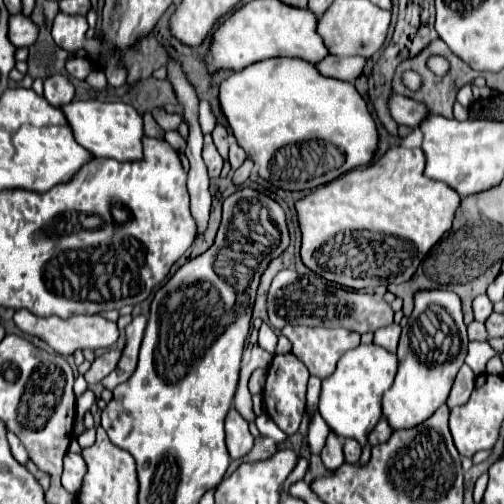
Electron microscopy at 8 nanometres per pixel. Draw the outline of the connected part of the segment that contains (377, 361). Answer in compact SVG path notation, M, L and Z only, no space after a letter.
M358 345L356 349L346 351L340 357L336 371L322 381L322 391L320 391L320 401L318 401L318 411L332 433L344 439L352 437L362 447L368 445L366 437L372 431L372 427L378 423L378 419L382 417L380 401L382 401L384 391L392 387L396 365L398 365L396 355L388 353L386 349L378 345Z

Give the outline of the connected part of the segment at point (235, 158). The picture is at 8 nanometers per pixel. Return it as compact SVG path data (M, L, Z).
M232 143L232 147L230 147L230 165L232 165L232 169L236 171L244 163L244 159L246 159L244 149L238 143Z

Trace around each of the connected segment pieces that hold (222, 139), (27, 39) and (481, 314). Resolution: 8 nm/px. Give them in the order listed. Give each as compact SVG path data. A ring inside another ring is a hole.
M216 125L212 137L214 137L214 143L218 147L218 153L222 155L224 161L228 161L228 147L230 147L230 143L228 143L228 131L226 131L226 127L224 125Z
M22 13L20 15L10 15L8 25L10 25L8 39L14 47L28 47L36 41L38 27L32 23L30 17L24 17Z
M480 295L472 301L472 309L474 309L474 319L476 321L486 321L488 315L492 313L492 303L486 295Z

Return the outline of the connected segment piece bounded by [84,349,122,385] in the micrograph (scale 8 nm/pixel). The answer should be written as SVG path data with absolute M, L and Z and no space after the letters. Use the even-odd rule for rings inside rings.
M110 349L110 351L102 353L100 357L96 357L94 363L92 363L92 367L84 375L84 379L88 381L88 385L100 383L108 373L112 373L116 369L120 357L122 357L122 351L120 349Z

